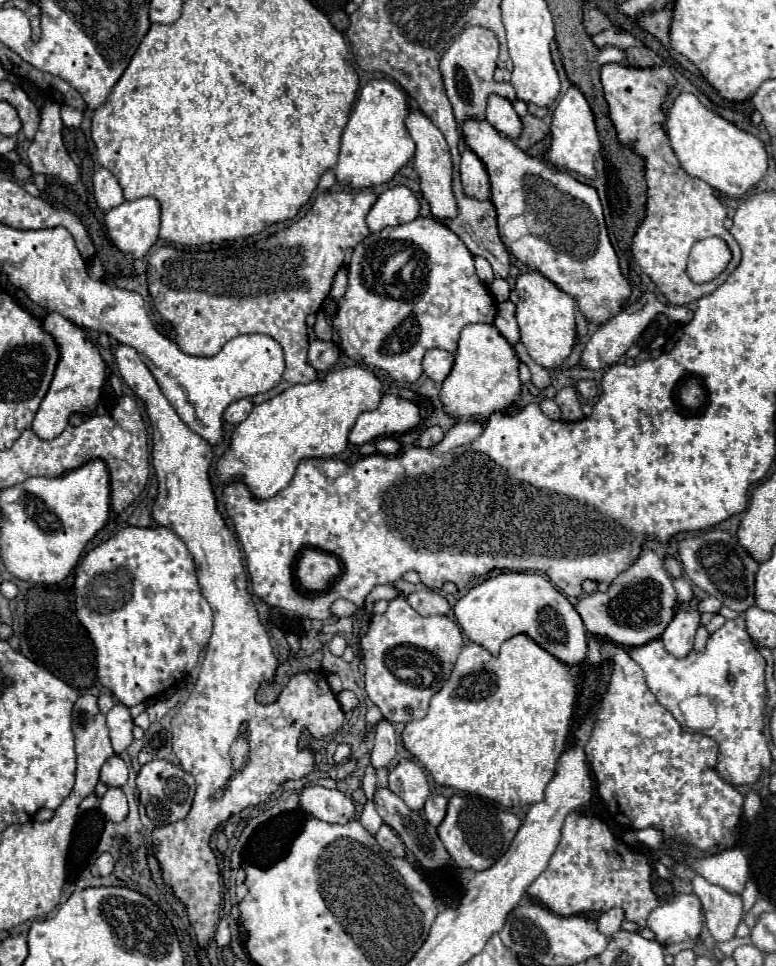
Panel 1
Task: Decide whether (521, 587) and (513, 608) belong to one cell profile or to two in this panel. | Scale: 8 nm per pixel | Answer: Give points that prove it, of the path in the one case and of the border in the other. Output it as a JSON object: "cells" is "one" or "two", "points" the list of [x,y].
{"cells":"one","points":[[522,599]]}

